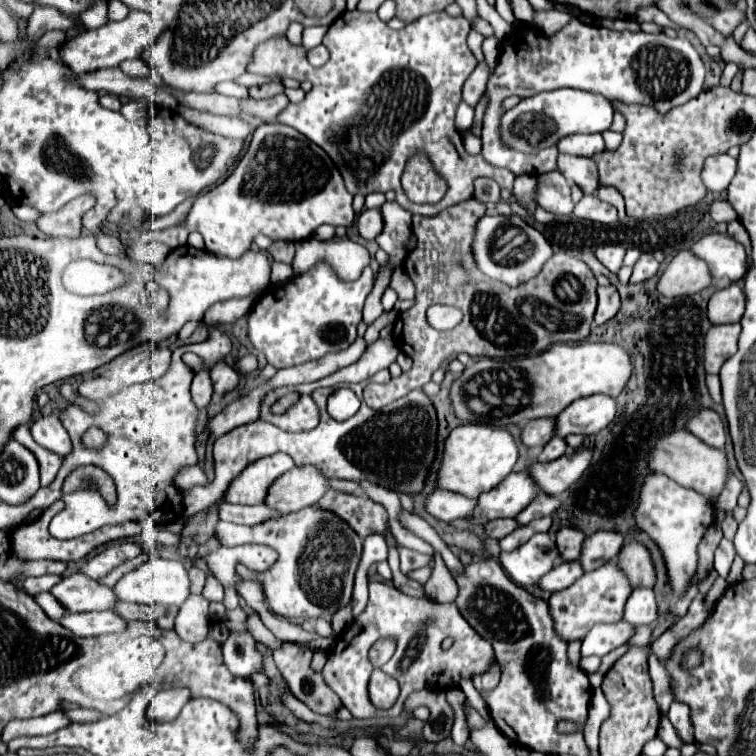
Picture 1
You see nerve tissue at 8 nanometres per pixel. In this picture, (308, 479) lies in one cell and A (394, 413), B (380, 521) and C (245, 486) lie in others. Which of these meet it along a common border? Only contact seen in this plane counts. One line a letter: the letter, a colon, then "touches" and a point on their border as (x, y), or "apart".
A: touches (314, 467)
B: touches (323, 495)
C: touches (274, 480)

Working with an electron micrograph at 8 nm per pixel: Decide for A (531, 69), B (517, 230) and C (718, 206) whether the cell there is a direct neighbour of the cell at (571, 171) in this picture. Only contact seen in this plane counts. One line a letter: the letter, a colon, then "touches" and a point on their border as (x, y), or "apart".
A: touches (556, 161)
B: apart
C: apart

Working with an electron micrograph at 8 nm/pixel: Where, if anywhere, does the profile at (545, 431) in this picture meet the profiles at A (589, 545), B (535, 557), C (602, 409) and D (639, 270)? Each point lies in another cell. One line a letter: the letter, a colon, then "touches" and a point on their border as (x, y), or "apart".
A: apart
B: apart
C: touches (554, 426)
D: apart

